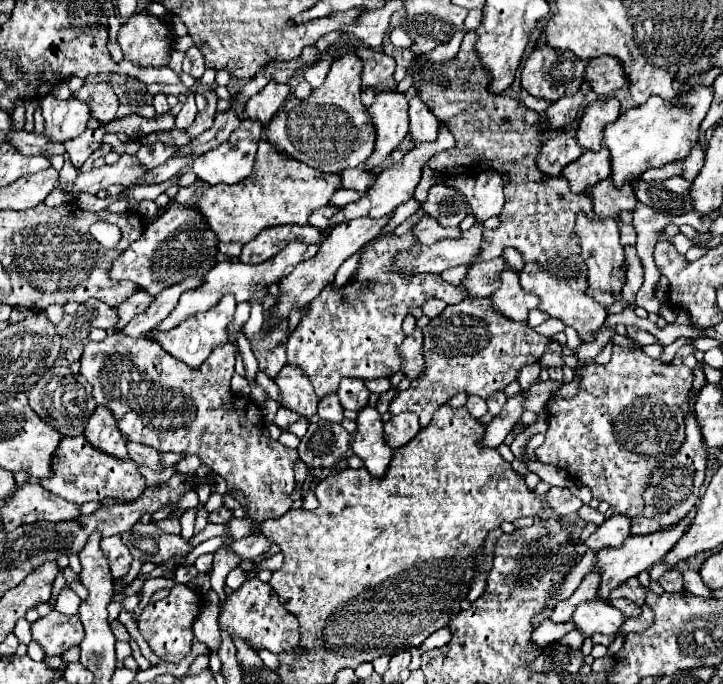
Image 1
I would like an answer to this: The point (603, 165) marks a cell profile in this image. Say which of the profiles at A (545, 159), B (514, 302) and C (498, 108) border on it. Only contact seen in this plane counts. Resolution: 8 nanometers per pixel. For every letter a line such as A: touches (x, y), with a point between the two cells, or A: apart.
A: touches (571, 162)
B: apart
C: touches (570, 186)

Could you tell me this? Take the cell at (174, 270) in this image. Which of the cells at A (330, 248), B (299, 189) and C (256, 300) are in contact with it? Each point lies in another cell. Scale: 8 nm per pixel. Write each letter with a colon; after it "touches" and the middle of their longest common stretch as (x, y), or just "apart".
A: apart
B: touches (205, 223)
C: apart

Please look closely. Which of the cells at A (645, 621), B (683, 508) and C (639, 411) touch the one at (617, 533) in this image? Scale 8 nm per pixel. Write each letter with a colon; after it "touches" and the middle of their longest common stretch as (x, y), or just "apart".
A: apart
B: touches (629, 526)
C: touches (622, 514)

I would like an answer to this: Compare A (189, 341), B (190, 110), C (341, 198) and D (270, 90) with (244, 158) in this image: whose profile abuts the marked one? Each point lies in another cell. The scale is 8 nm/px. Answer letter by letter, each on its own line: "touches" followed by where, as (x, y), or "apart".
A: apart
B: apart
C: apart
D: touches (255, 120)

